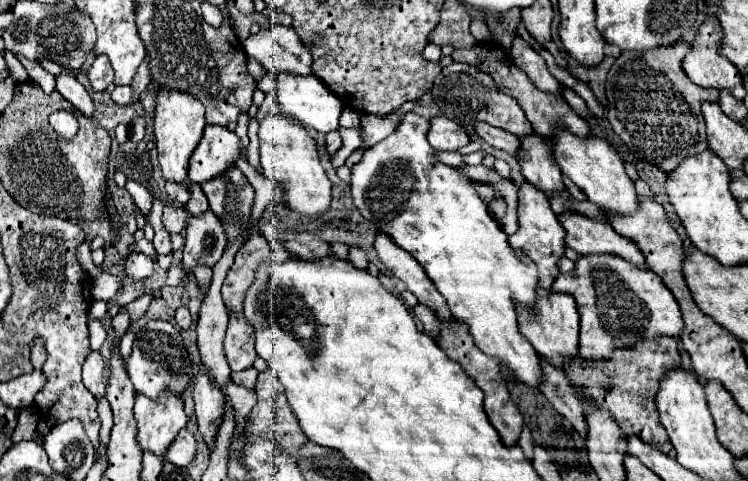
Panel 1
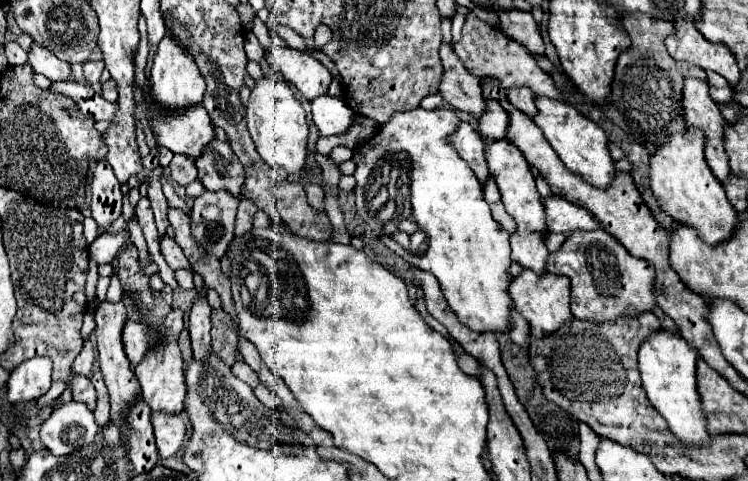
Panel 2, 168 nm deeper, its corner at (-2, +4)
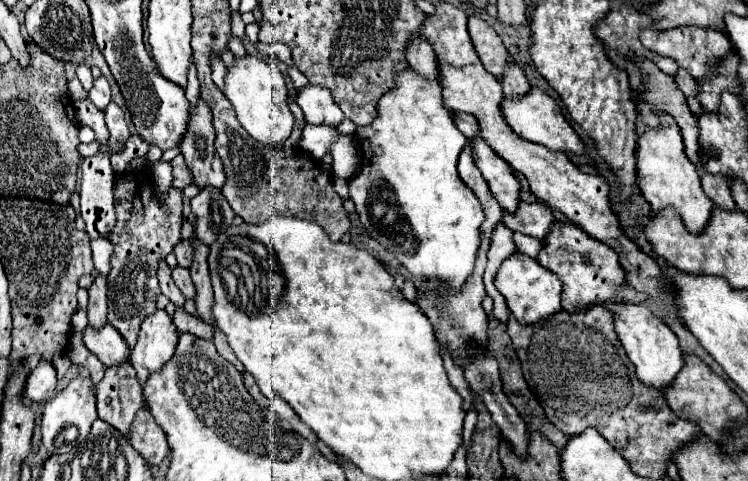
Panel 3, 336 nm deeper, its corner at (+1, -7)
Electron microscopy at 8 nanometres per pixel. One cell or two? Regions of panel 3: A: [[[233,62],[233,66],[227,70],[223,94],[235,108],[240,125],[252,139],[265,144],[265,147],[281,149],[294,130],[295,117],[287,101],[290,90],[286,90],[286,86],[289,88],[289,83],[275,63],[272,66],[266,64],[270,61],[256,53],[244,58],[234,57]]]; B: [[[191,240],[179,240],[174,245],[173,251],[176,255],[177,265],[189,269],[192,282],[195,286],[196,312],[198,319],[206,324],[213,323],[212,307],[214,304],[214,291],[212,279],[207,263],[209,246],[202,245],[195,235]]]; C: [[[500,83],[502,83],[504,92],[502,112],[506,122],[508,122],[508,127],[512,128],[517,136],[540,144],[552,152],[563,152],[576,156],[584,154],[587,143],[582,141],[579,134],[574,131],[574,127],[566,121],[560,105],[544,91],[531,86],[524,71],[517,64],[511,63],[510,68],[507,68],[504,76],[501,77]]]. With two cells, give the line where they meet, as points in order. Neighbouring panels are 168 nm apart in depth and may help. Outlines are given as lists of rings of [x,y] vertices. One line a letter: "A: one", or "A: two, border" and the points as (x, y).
A: one
B: two, border (191, 240), (193, 248), (189, 269)
C: two, border (533, 87), (525, 95), (515, 98), (504, 97)

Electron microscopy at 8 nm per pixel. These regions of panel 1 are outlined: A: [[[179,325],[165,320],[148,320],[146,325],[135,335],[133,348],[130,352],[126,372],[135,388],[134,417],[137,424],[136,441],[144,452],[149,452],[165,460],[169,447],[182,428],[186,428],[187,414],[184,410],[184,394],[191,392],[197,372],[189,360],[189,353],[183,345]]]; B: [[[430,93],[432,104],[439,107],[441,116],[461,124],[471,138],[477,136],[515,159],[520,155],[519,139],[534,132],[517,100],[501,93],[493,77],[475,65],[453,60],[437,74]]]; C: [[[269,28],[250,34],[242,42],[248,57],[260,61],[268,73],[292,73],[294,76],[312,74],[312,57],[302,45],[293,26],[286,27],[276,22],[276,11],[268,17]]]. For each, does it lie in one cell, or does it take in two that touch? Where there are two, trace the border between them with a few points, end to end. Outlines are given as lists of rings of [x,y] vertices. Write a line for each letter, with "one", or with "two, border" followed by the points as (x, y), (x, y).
A: two, border (136, 393), (141, 392), (152, 400), (158, 400), (166, 393), (171, 393), (182, 399)
B: two, border (475, 135), (475, 126), (481, 121), (508, 130), (518, 139)
C: one

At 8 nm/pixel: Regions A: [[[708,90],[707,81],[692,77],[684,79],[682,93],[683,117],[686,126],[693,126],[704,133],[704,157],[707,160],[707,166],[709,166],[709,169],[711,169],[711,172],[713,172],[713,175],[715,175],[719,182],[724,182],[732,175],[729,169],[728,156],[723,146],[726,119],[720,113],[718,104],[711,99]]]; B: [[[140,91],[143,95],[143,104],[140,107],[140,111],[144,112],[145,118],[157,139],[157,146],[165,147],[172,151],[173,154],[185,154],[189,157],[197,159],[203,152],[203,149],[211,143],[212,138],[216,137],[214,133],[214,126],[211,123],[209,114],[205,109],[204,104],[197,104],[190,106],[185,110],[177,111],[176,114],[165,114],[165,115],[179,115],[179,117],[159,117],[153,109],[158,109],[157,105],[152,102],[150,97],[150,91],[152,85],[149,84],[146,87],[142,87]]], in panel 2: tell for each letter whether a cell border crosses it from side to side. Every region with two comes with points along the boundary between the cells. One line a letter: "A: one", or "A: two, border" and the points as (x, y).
A: one
B: one

